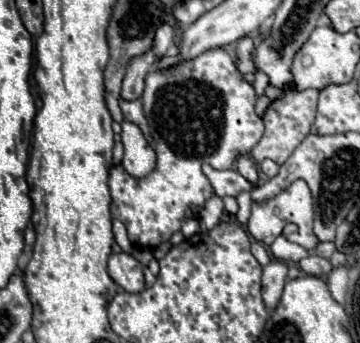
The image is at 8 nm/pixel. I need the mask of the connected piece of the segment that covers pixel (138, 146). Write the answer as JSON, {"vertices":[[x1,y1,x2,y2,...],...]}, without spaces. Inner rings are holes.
{"vertices":[[124,120,120,136,124,144,122,168,134,178,144,178,146,174,150,174,154,170,152,162,156,162,156,154,142,136,142,130,136,124]]}

